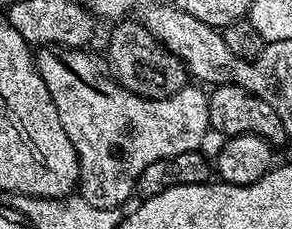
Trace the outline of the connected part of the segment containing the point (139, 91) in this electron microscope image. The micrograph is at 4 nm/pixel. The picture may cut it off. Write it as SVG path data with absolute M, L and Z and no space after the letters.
M126 18L114 28L117 29L109 36L109 52L113 55L111 75L119 86L131 94L152 100L167 100L171 94L187 87L191 77L184 62L177 56L172 56L162 44L158 44L144 24Z

